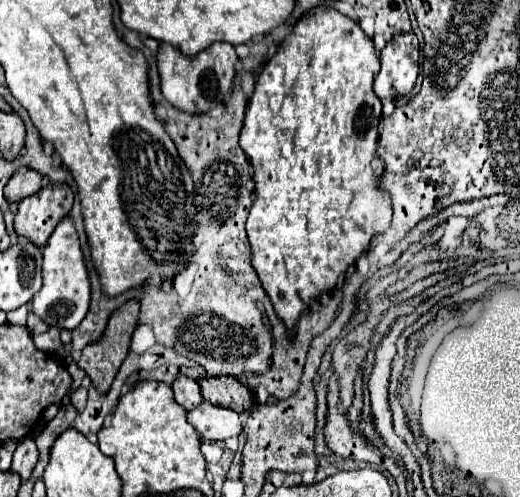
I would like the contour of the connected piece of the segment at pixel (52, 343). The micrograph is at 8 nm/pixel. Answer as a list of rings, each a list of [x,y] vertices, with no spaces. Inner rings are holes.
[[[49,327],[45,333],[33,335],[35,347],[39,351],[45,351],[45,353],[57,353],[61,349],[61,345],[63,345],[61,339],[59,339],[59,333],[61,333],[59,327]]]

